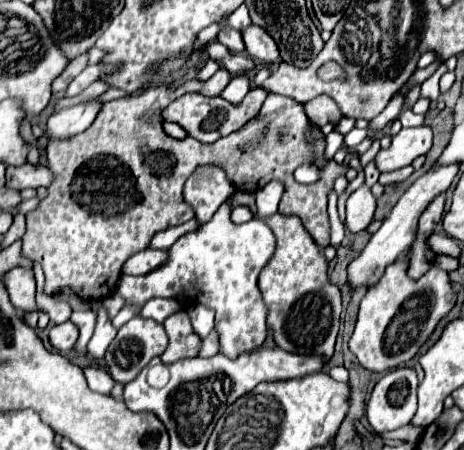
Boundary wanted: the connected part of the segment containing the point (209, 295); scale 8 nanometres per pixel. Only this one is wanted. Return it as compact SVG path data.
M271 181L263 189L259 189L257 191L257 217L247 223L241 223L241 225L235 225L231 221L231 209L227 209L227 201L225 201L217 209L217 213L213 215L211 221L207 221L199 229L189 231L179 237L167 249L167 261L161 263L159 267L155 267L155 271L151 271L151 275L139 275L139 277L121 275L117 281L117 293L121 297L125 297L125 305L113 319L115 329L123 327L129 319L137 317L141 313L143 305L153 297L183 297L189 303L201 303L215 311L215 331L219 333L219 353L235 359L235 357L239 357L239 353L247 353L247 351L261 347L261 343L267 337L267 325L265 325L267 309L261 301L261 291L257 287L257 279L275 249L275 237L273 237L273 231L269 229L269 225L265 223L265 219L271 217L273 213L277 213L281 193L283 193L281 181Z

